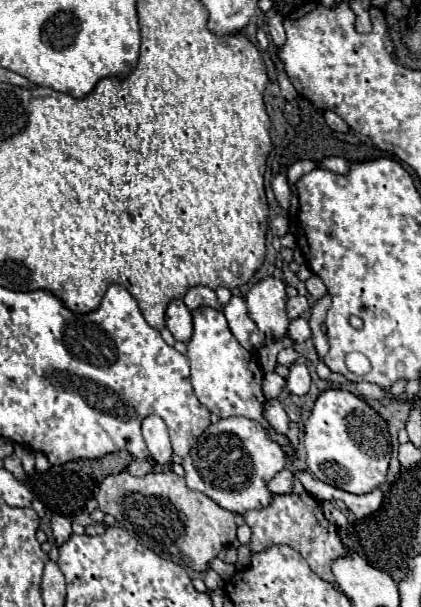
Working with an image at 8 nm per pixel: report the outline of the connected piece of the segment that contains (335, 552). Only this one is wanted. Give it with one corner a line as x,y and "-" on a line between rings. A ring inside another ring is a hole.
292,492
292,494
274,496
270,506
262,510
250,510
244,514
244,518
246,518
246,524
252,528
252,540
248,544
252,552
262,552
274,544
288,544
304,556
304,560
308,562
314,574
334,584
330,564
332,560
344,556
346,548
338,538
336,526
326,520
326,516
322,514
322,508
308,492

